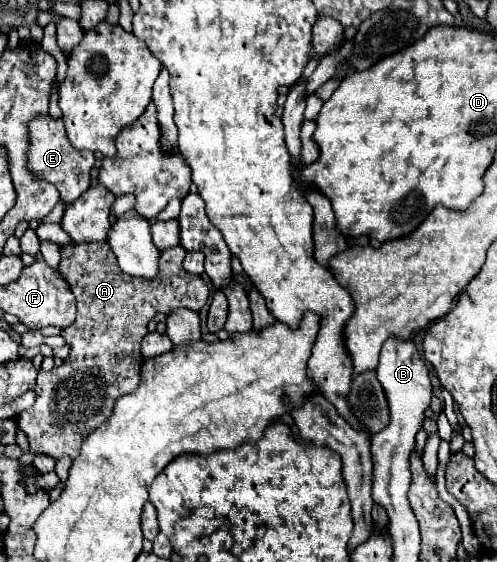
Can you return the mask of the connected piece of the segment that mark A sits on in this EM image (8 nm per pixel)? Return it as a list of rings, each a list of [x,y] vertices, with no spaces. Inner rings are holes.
[[[107,241],[61,247],[59,271],[71,285],[71,291],[77,299],[77,319],[61,331],[61,337],[69,345],[69,357],[63,361],[63,365],[53,367],[51,371],[39,371],[35,385],[37,399],[33,407],[25,409],[19,415],[17,421],[19,429],[29,439],[29,451],[33,455],[47,455],[53,459],[69,455],[71,459],[75,459],[87,435],[91,435],[91,431],[101,427],[111,417],[117,397],[133,393],[139,387],[139,371],[143,363],[139,347],[141,339],[147,335],[147,323],[157,313],[171,313],[179,307],[191,309],[195,313],[203,309],[209,299],[209,287],[199,275],[187,273],[181,267],[185,253],[187,251],[183,247],[165,249],[159,261],[159,275],[155,279],[139,279],[119,271],[119,265],[115,263],[115,253],[107,245]]]

